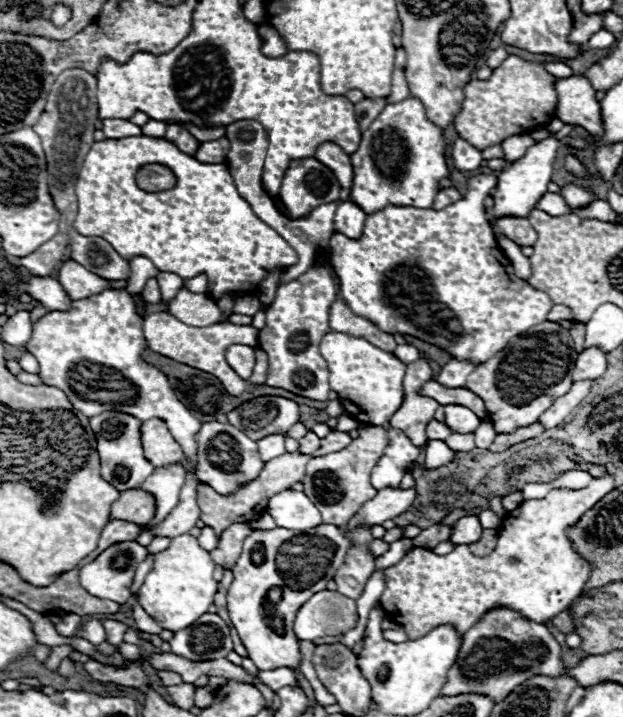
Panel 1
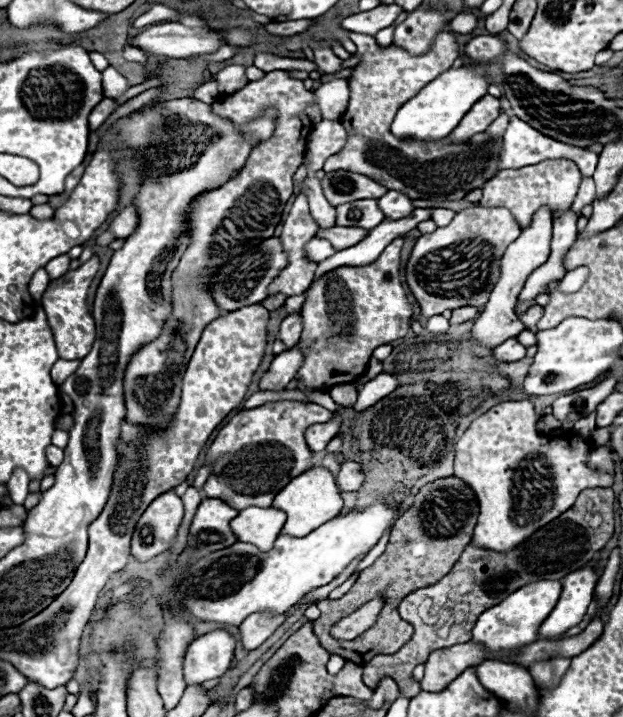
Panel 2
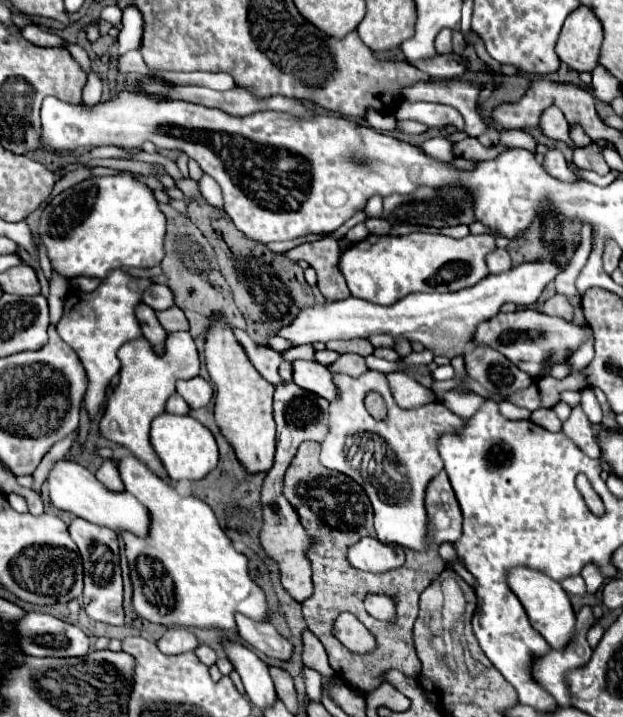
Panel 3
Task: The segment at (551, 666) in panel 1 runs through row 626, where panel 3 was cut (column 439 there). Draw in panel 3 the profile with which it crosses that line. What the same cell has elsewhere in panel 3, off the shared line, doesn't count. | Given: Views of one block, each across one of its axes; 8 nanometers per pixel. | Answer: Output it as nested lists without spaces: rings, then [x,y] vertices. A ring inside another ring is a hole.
[[[444,470],[426,486],[424,506],[432,544],[440,546],[444,542],[456,542],[462,534],[462,512]]]

